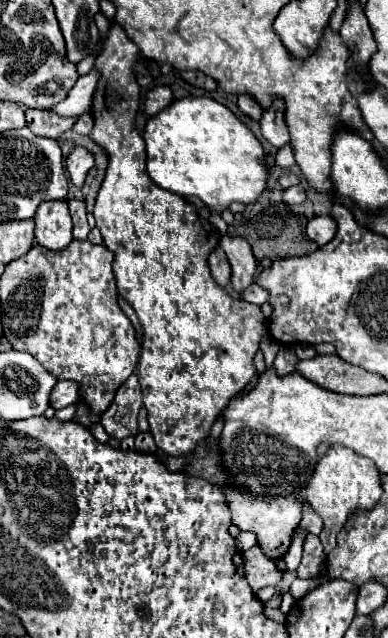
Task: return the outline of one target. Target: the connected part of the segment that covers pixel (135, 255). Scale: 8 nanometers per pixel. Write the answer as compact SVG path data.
M111 24L109 36L103 44L105 48L95 60L95 68L99 68L101 78L93 96L93 120L95 128L89 134L93 142L99 142L109 152L109 168L105 180L99 188L93 216L97 220L97 228L101 230L105 246L115 254L113 272L117 280L117 292L123 296L135 310L141 328L143 328L143 350L139 358L139 384L143 390L143 406L149 412L151 434L155 438L157 448L167 456L185 456L193 454L197 444L209 442L209 454L205 458L189 460L183 468L187 476L199 476L217 484L227 498L227 506L231 510L231 524L239 530L251 530L257 534L257 546L271 560L279 560L285 556L291 536L297 530L303 514L303 500L299 498L241 498L241 494L229 494L225 486L221 486L221 452L217 440L207 440L211 426L225 410L225 406L235 398L251 380L255 380L255 364L253 356L259 350L259 340L267 332L267 318L261 314L261 308L239 298L233 298L225 292L225 288L217 286L209 268L207 256L219 244L219 232L207 220L199 218L197 208L183 200L183 196L173 194L157 186L145 168L145 142L141 134L135 130L135 116L139 112L139 84L133 74L135 62L143 60L137 46L127 38L127 34Z

